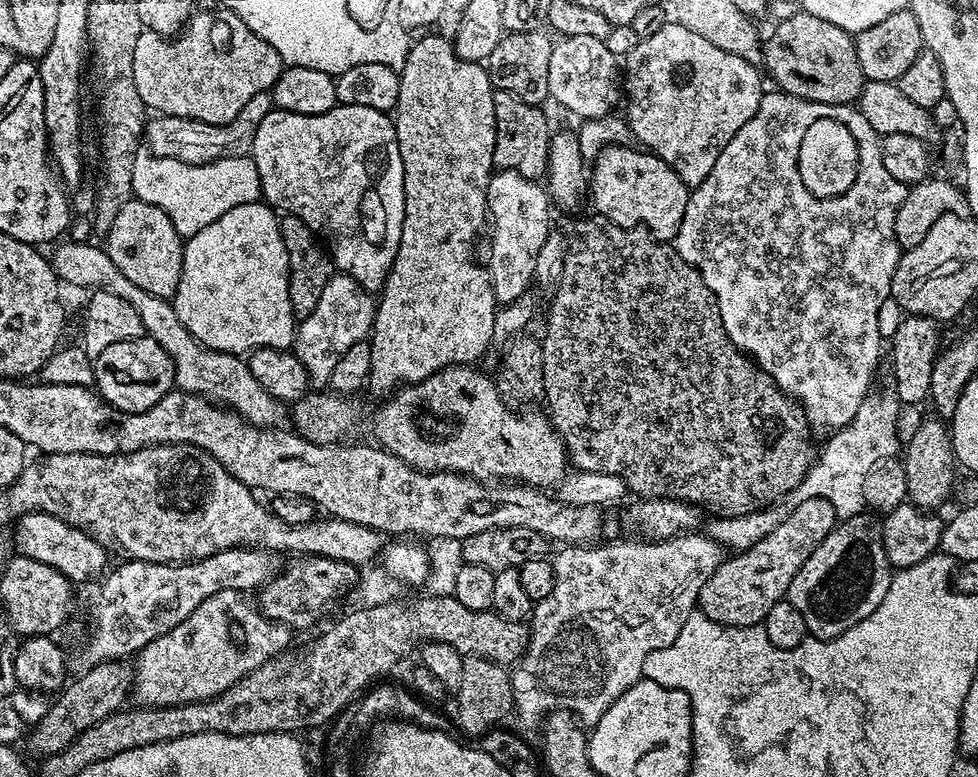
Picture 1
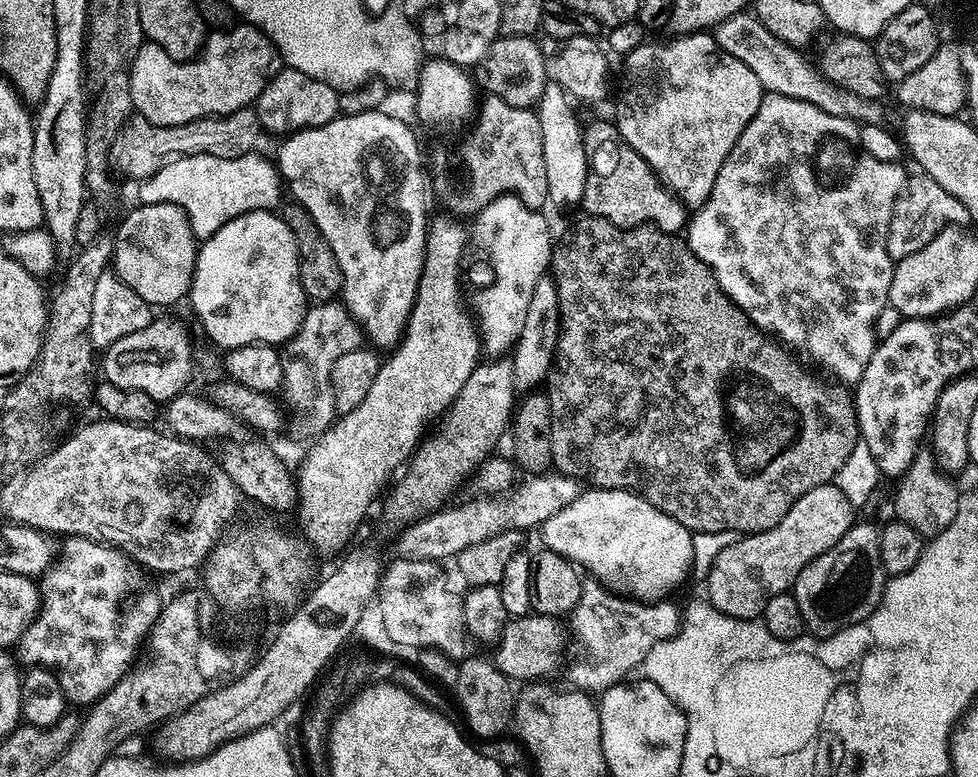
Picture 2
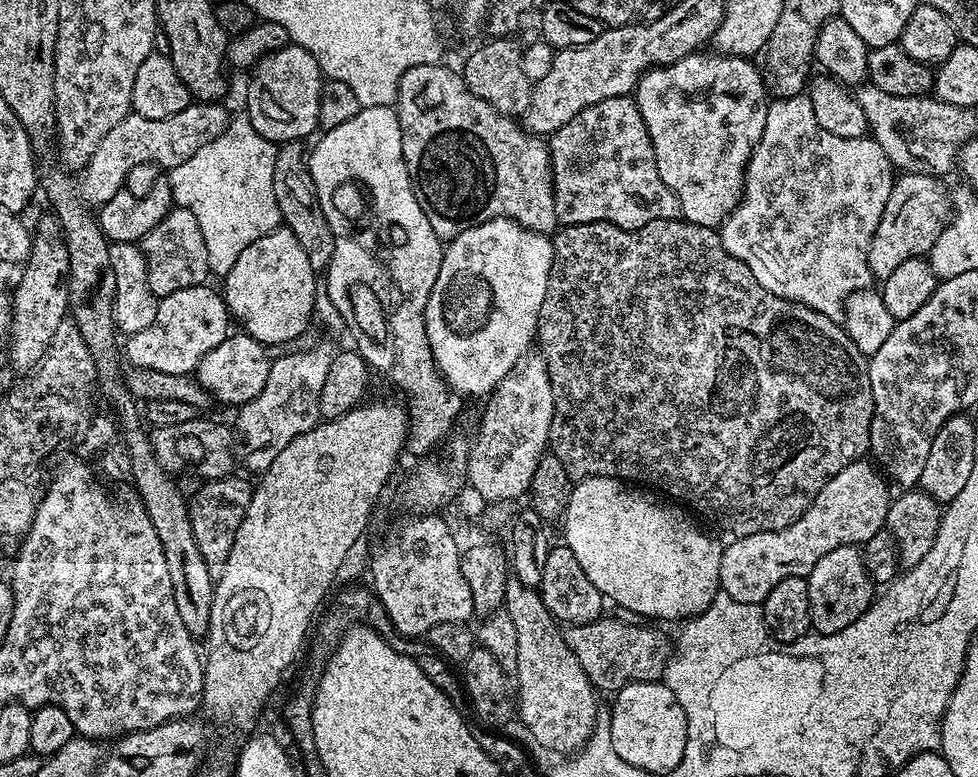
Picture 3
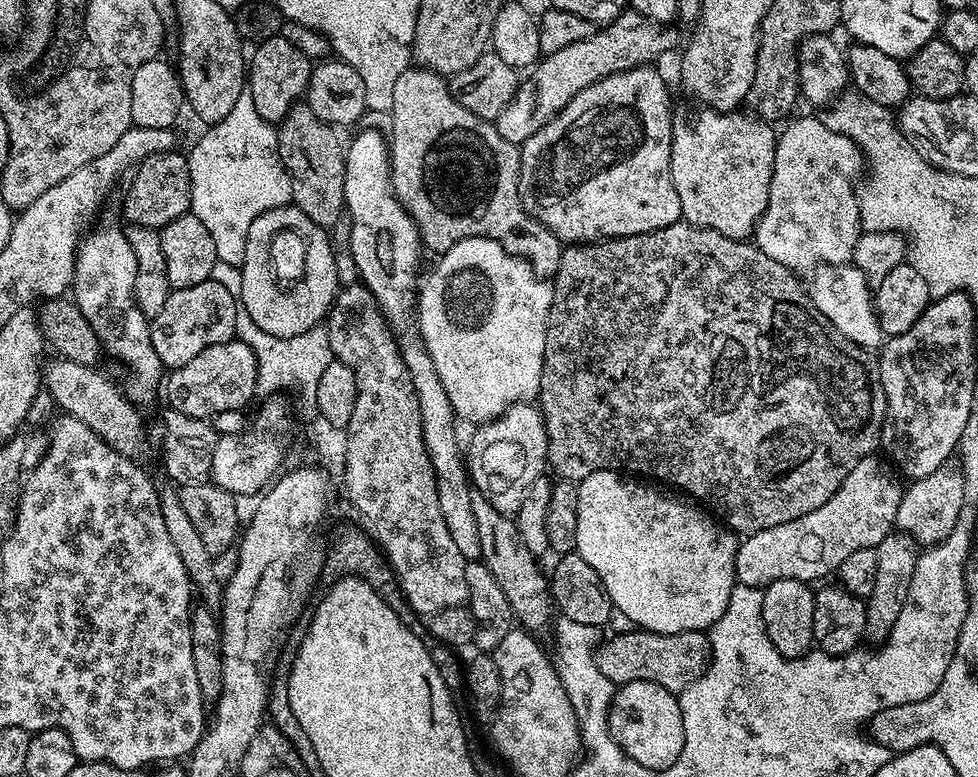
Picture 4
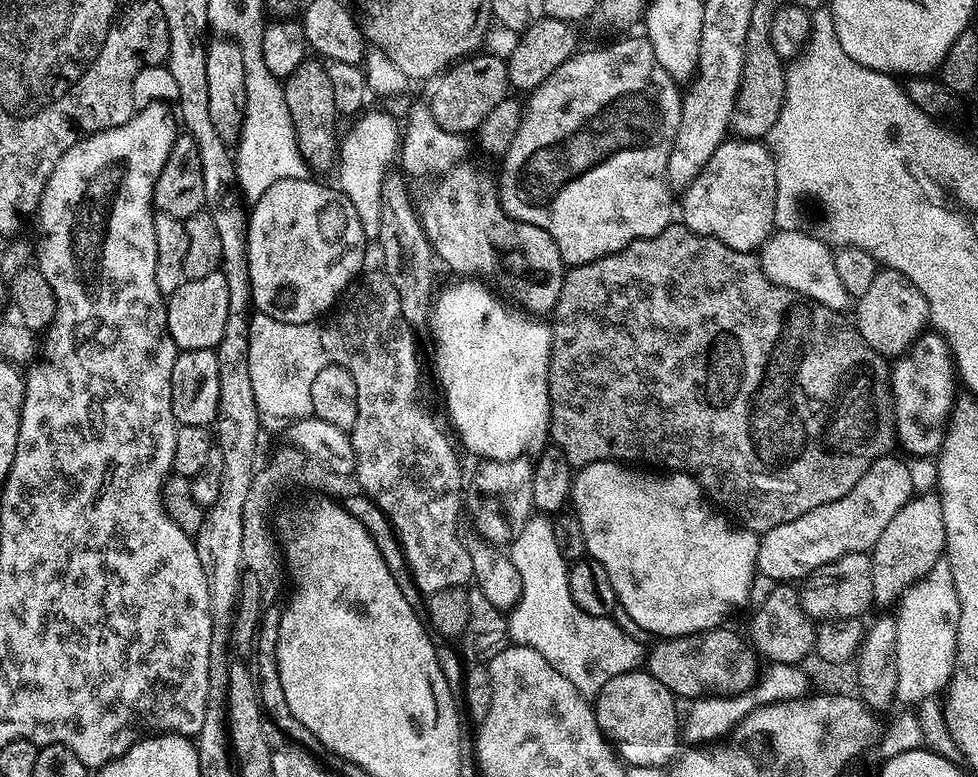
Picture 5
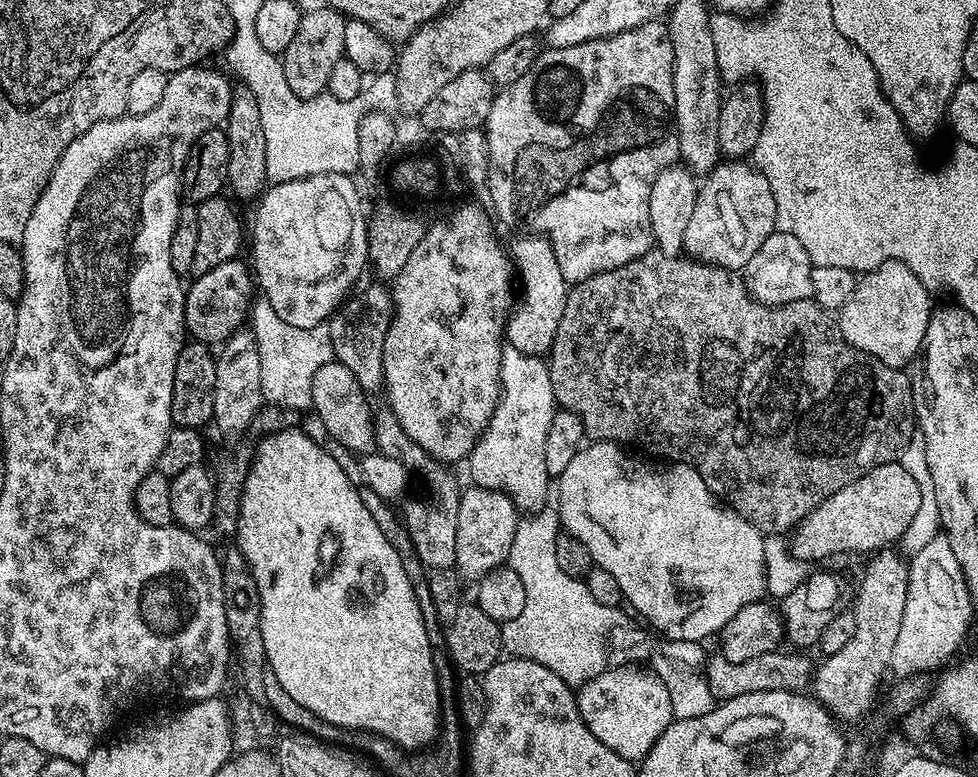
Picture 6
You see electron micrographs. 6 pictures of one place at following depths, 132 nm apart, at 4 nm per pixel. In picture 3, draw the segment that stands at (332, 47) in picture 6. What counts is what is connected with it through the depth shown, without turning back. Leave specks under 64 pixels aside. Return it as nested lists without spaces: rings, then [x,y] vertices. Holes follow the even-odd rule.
[[[291,140],[289,144],[279,145],[276,153],[276,173],[274,174],[274,196],[278,202],[280,219],[283,227],[290,231],[302,242],[302,250],[306,250],[306,258],[310,258],[310,266],[317,274],[323,273],[330,266],[334,258],[334,234],[322,214],[322,206],[316,197],[316,187],[312,181],[312,175],[308,173],[305,145],[298,140]]]

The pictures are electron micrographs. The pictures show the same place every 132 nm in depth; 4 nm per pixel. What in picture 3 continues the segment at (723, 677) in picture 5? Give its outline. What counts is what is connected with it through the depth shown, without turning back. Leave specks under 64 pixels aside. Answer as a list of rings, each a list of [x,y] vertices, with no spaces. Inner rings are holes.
[[[601,618],[589,624],[573,624],[563,629],[564,640],[570,650],[574,650],[574,658],[578,658],[592,687],[601,693],[615,694],[628,684],[659,681],[665,675],[670,659],[670,640],[668,644],[667,638],[656,629],[659,627],[644,622],[632,623],[636,624]]]

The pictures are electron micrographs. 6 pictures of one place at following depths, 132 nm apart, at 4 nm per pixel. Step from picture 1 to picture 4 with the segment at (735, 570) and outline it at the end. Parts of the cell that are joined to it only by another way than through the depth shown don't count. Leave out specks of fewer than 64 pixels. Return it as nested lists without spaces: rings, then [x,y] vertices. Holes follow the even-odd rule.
[[[876,454],[862,458],[830,502],[794,522],[782,522],[782,526],[770,526],[770,530],[741,539],[736,549],[737,581],[746,586],[767,586],[782,578],[813,582],[833,575],[854,550],[875,548],[896,528],[902,484],[895,475],[887,459]]]

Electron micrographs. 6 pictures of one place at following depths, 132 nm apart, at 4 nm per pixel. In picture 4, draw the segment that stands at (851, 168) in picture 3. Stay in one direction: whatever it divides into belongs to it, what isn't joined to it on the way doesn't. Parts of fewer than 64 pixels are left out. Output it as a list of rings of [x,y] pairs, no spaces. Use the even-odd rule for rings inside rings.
[[[800,116],[797,120],[791,120],[792,119],[789,119],[787,123],[783,125],[783,127],[785,126],[784,132],[782,128],[776,142],[774,170],[772,171],[772,181],[770,182],[770,202],[766,206],[762,218],[756,223],[754,243],[756,247],[762,250],[762,254],[774,258],[779,264],[785,264],[785,266],[791,270],[798,270],[798,268],[807,268],[808,270],[813,266],[819,265],[821,262],[825,265],[843,265],[845,262],[851,261],[852,250],[858,242],[862,231],[860,227],[860,198],[858,195],[858,184],[855,184],[856,178],[854,174],[856,169],[858,169],[859,166],[861,169],[861,166],[865,163],[864,153],[860,151],[859,146],[854,143],[849,136],[834,131],[823,119],[815,120],[812,116]]]

